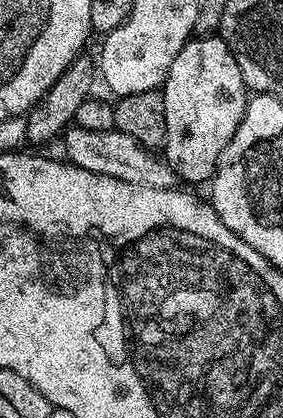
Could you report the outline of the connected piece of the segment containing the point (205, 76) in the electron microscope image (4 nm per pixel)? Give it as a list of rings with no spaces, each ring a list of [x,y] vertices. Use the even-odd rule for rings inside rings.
[[[196,35],[185,46],[181,46],[177,58],[173,58],[173,66],[169,66],[161,91],[165,102],[165,142],[161,152],[167,165],[179,175],[180,181],[188,180],[191,184],[210,181],[225,146],[229,146],[229,138],[237,134],[237,126],[241,124],[247,109],[249,89],[245,78],[241,78],[241,66],[237,66],[237,58],[222,36]]]

